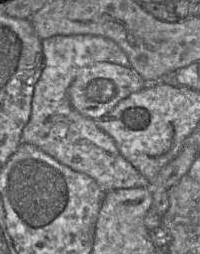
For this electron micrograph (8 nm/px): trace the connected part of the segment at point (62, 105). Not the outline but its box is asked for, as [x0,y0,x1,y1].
[21,35,149,192]

